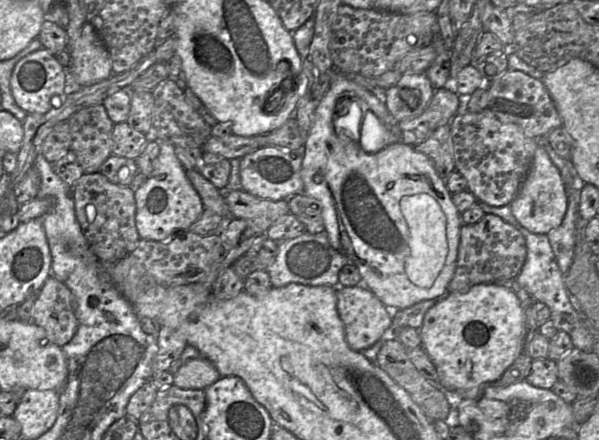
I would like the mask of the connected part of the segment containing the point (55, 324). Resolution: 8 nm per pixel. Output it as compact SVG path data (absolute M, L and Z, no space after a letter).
M54 275L45 281L36 295L32 322L44 328L49 341L60 347L71 341L77 331L75 297Z

